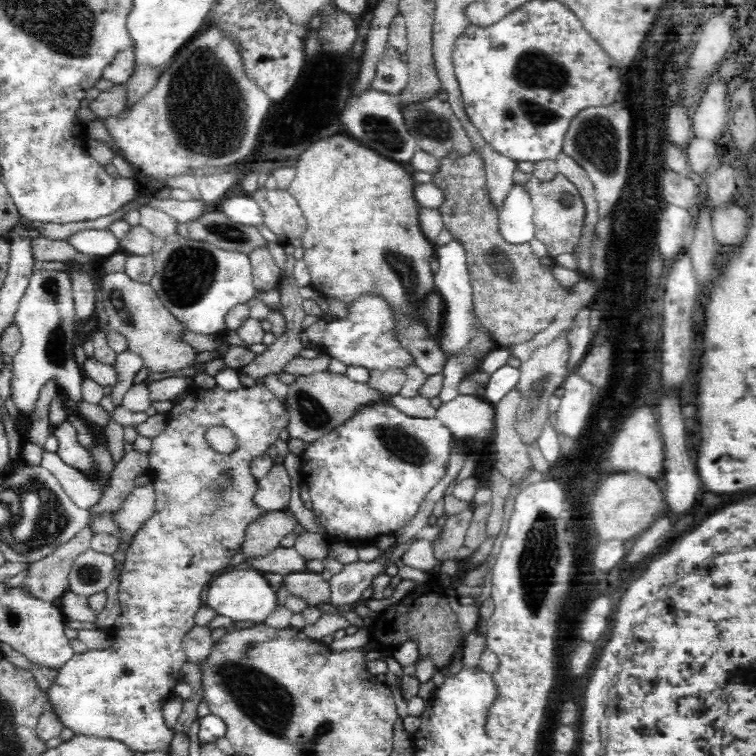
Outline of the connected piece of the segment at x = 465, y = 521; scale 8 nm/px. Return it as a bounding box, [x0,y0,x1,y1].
[432,507,473,561]

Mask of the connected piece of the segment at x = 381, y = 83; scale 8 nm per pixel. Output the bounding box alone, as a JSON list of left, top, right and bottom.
[371,58,408,95]

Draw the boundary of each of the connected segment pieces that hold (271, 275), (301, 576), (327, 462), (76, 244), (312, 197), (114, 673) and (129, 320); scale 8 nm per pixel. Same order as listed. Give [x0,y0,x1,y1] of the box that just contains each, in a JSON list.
[[249,243,282,293],[283,569,331,607],[301,402,453,546],[66,229,121,258],[287,136,447,377],[47,384,290,754],[99,272,201,372]]

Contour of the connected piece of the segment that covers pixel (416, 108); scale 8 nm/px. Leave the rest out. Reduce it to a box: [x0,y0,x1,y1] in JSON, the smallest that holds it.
[399,96,473,159]

